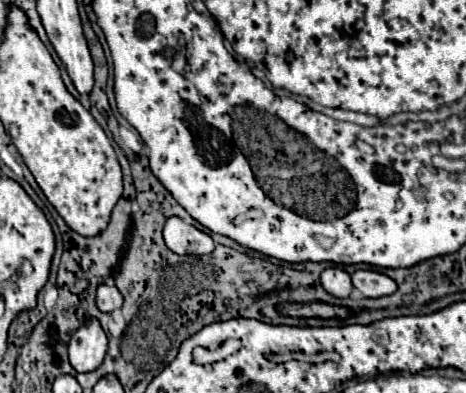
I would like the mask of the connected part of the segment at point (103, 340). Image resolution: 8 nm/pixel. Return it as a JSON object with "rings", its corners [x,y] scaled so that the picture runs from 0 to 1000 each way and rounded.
{"rings":[[[189,812],[150,863],[150,929],[163,949],[189,949],[219,929],[232,893],[232,858],[210,812]]]}

